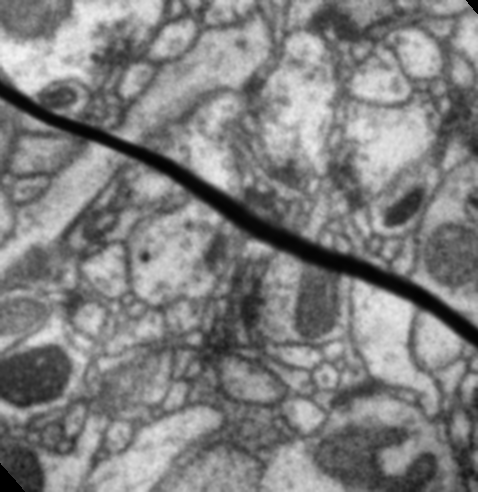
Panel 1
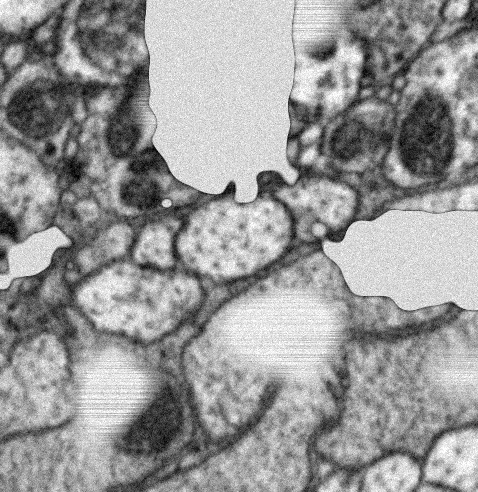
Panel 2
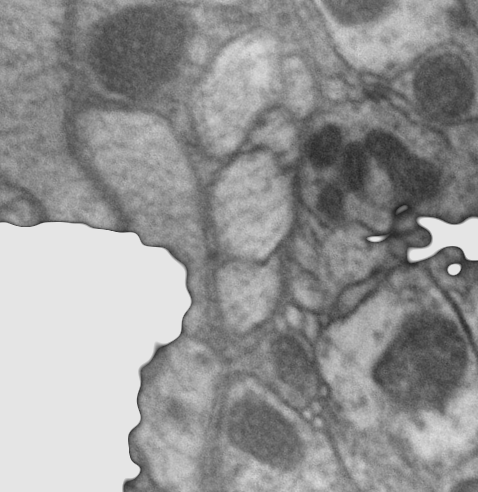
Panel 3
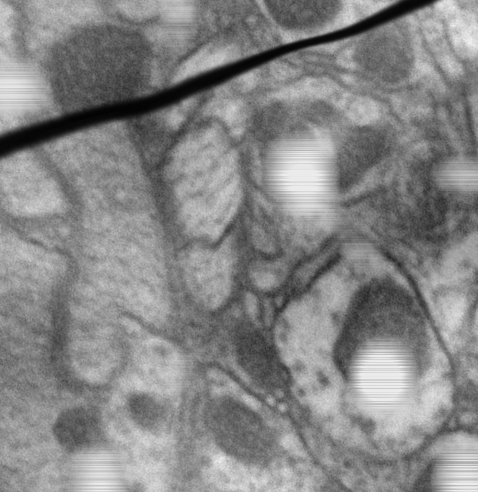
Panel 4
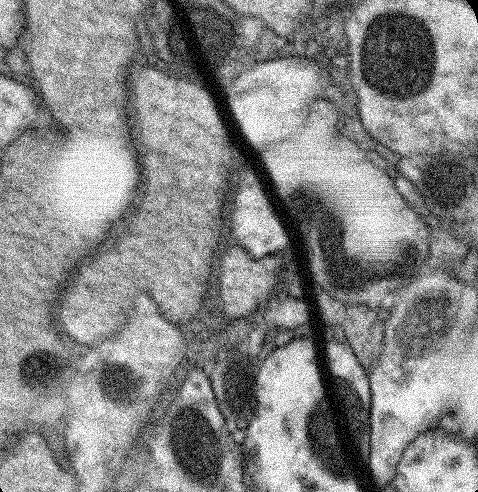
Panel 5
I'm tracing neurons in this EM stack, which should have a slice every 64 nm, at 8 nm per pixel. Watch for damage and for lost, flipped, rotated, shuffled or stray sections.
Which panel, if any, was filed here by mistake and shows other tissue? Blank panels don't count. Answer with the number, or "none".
1

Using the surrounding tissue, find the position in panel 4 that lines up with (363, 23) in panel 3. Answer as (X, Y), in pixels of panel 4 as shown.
(308, 24)

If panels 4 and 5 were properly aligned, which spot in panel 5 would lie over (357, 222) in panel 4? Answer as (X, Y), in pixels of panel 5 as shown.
(346, 324)

